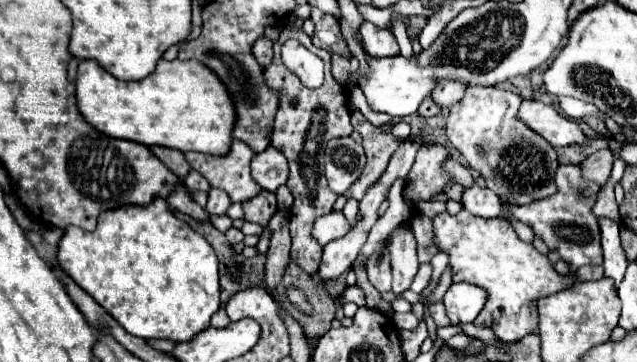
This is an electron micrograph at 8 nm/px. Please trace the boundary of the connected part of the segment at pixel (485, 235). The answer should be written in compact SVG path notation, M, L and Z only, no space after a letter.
M462 209L454 217L442 213L432 221L436 231L434 239L440 251L450 255L452 279L466 281L488 291L488 303L476 317L474 325L492 327L492 331L506 343L514 343L538 329L538 311L532 309L532 303L574 285L572 275L560 275L550 259L536 251L532 243L524 243L510 221L504 221L502 217L484 219Z

